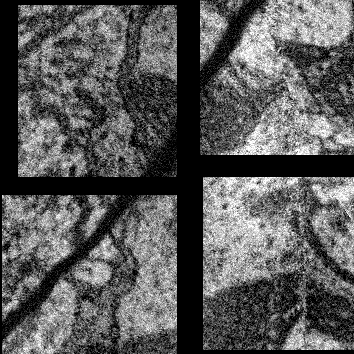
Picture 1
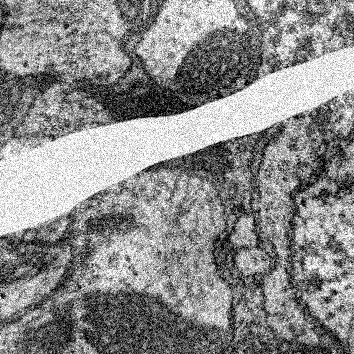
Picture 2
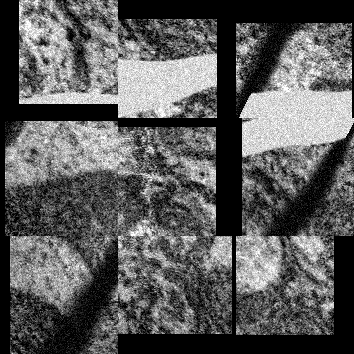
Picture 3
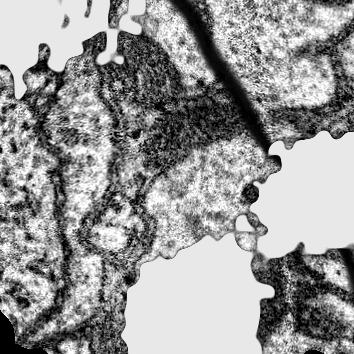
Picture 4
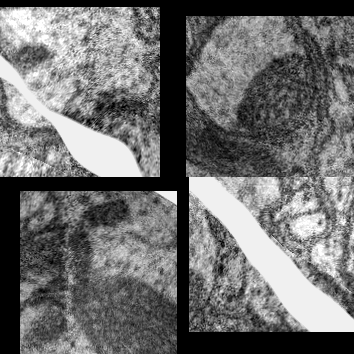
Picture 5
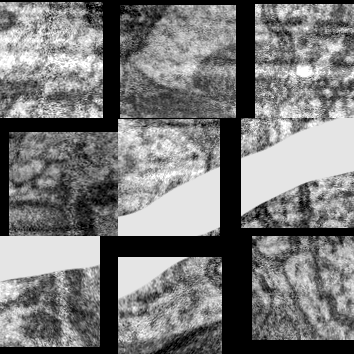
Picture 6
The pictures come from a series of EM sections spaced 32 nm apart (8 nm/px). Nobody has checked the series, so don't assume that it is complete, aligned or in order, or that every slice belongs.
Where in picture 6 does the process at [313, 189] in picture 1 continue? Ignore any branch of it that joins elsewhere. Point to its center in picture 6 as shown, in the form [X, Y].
[47, 182]

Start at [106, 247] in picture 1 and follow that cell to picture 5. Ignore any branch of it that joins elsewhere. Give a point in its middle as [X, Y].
[303, 201]

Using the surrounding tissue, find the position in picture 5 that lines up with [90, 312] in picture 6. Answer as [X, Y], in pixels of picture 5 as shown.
[92, 292]

